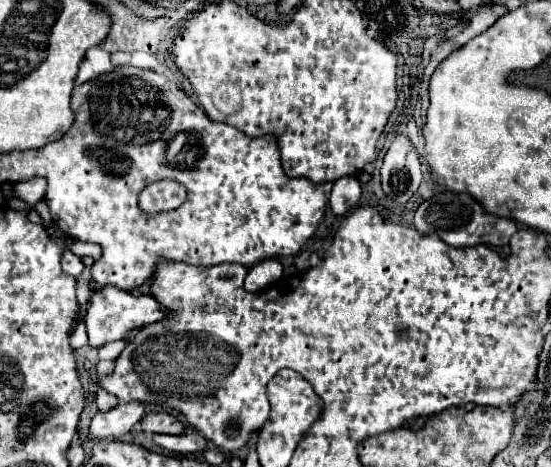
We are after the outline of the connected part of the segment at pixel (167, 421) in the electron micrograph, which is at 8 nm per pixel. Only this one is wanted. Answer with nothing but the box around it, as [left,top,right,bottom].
[140,411,184,435]

